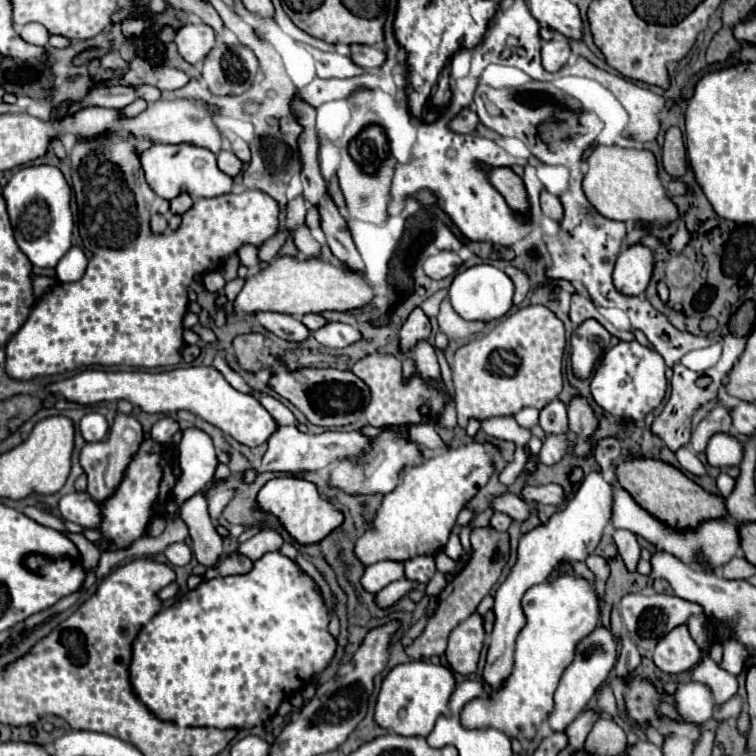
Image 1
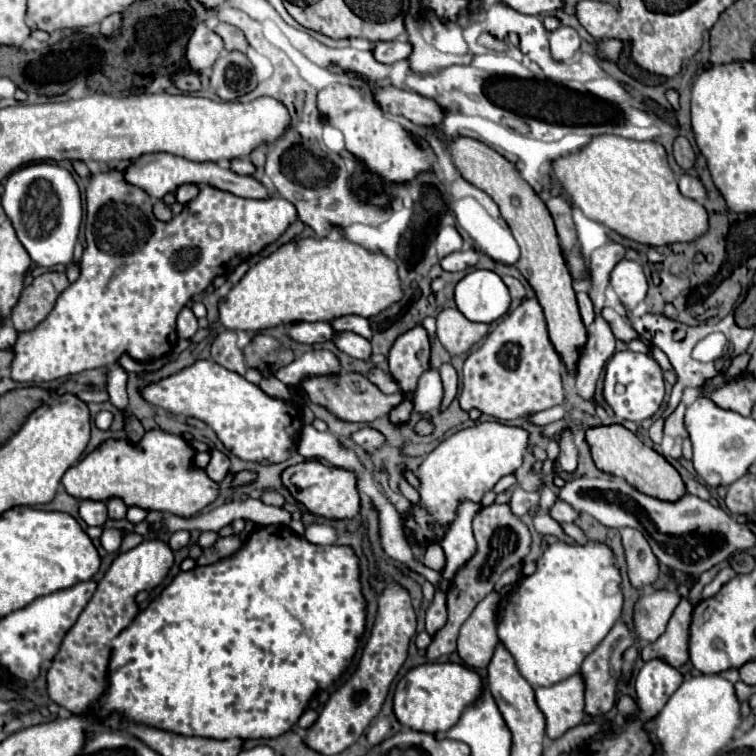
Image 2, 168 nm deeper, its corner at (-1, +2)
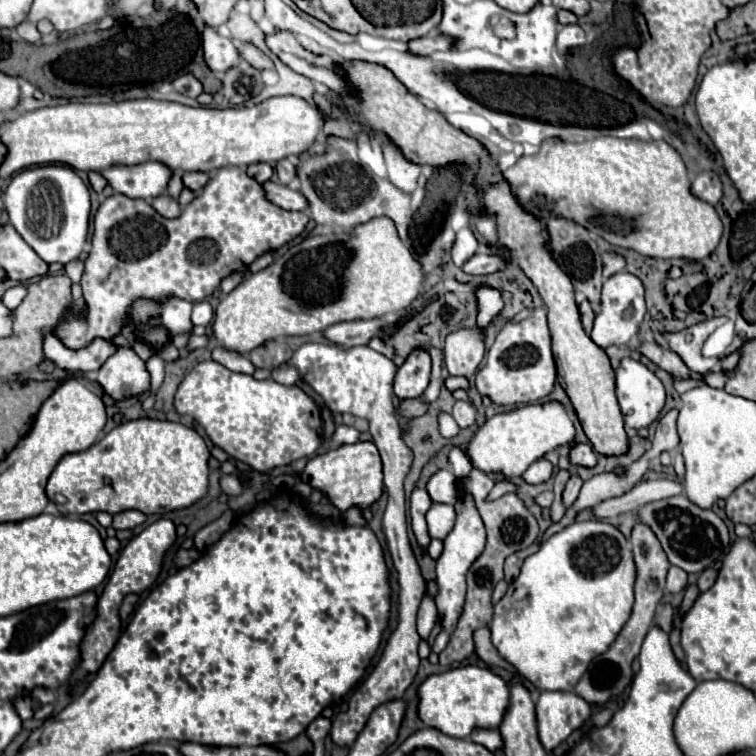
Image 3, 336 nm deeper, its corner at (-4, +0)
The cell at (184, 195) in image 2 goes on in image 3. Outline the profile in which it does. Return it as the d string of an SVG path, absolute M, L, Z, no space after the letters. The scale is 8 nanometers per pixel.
M186 172L182 176L182 182L184 182L186 188L190 188L190 190L196 192L196 190L204 188L204 184L208 182L208 174L206 172Z

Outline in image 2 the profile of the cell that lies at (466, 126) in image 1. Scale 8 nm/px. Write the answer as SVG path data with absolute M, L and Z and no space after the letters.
M369 86L369 90L375 94L381 108L391 116L403 116L417 126L435 128L443 124L445 110L439 108L439 104L431 98L425 98L411 90L399 90L393 86L387 88Z

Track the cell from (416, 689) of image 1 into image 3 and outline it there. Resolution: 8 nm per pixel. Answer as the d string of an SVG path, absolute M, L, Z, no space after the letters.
M460 666L442 674L434 674L422 682L418 692L418 714L422 722L452 738L468 738L476 728L496 730L510 704L508 682L492 670L478 666Z

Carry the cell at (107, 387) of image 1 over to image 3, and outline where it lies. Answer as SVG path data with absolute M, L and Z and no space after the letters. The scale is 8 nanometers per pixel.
M208 360L196 364L180 382L178 392L174 396L174 408L178 414L192 416L208 434L208 438L222 448L232 460L238 460L242 464L248 464L250 468L258 472L270 472L278 466L286 466L294 460L300 460L304 456L316 454L316 450L322 446L322 416L316 402L298 386L284 386L268 380L256 380L248 374L238 374L228 370L226 366Z

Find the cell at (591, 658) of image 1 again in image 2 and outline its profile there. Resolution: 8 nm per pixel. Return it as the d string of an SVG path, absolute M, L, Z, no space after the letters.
M577 672L549 688L535 690L537 706L547 718L547 736L551 740L585 720L583 712L583 674Z

